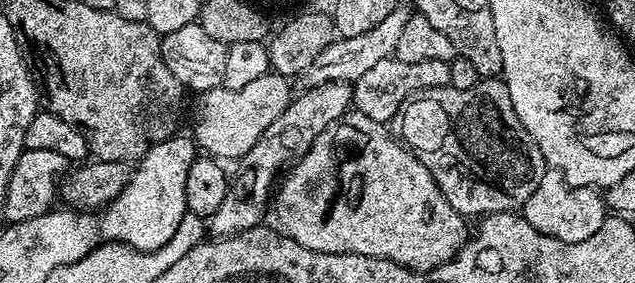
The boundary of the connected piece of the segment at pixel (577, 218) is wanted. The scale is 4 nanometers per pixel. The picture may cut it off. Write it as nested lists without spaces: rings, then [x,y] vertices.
[[[545,169],[538,188],[522,204],[522,216],[538,232],[554,236],[558,240],[577,242],[590,240],[598,228],[602,228],[606,217],[606,207],[601,191],[591,186],[572,186],[562,176],[560,170]]]

